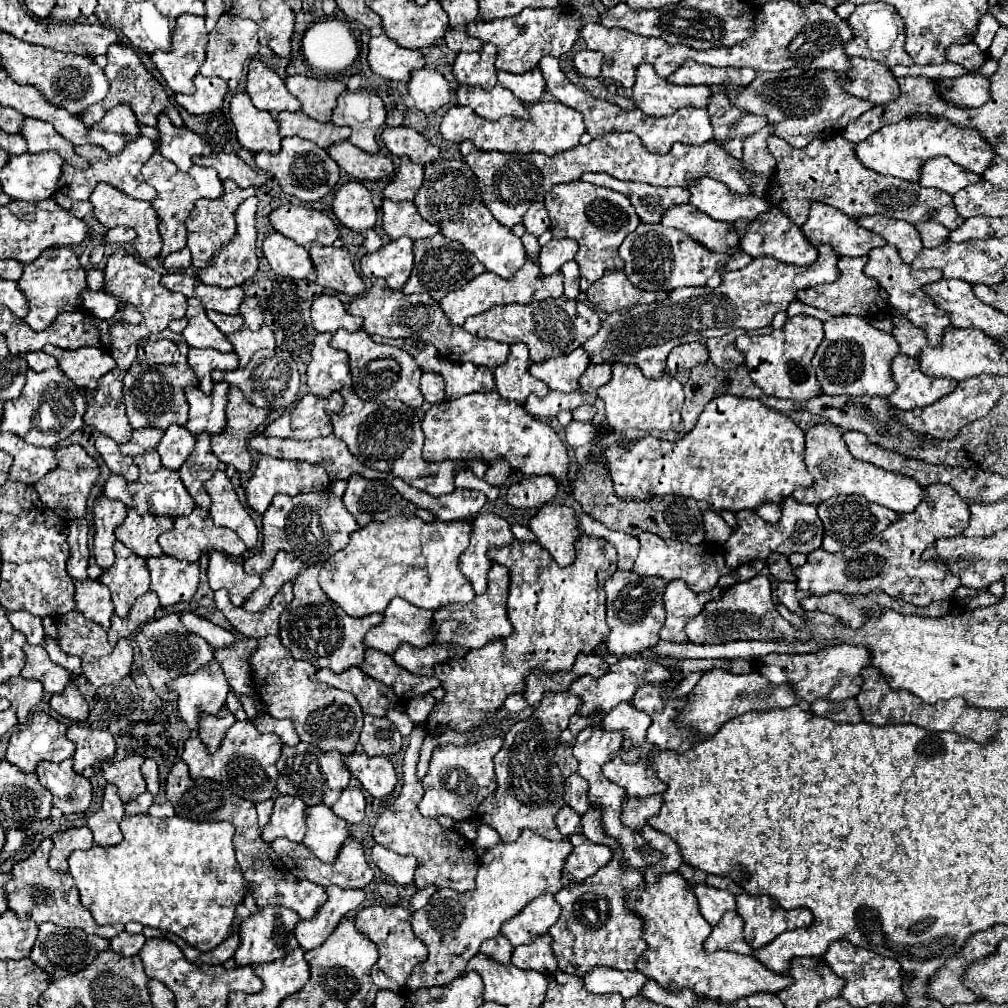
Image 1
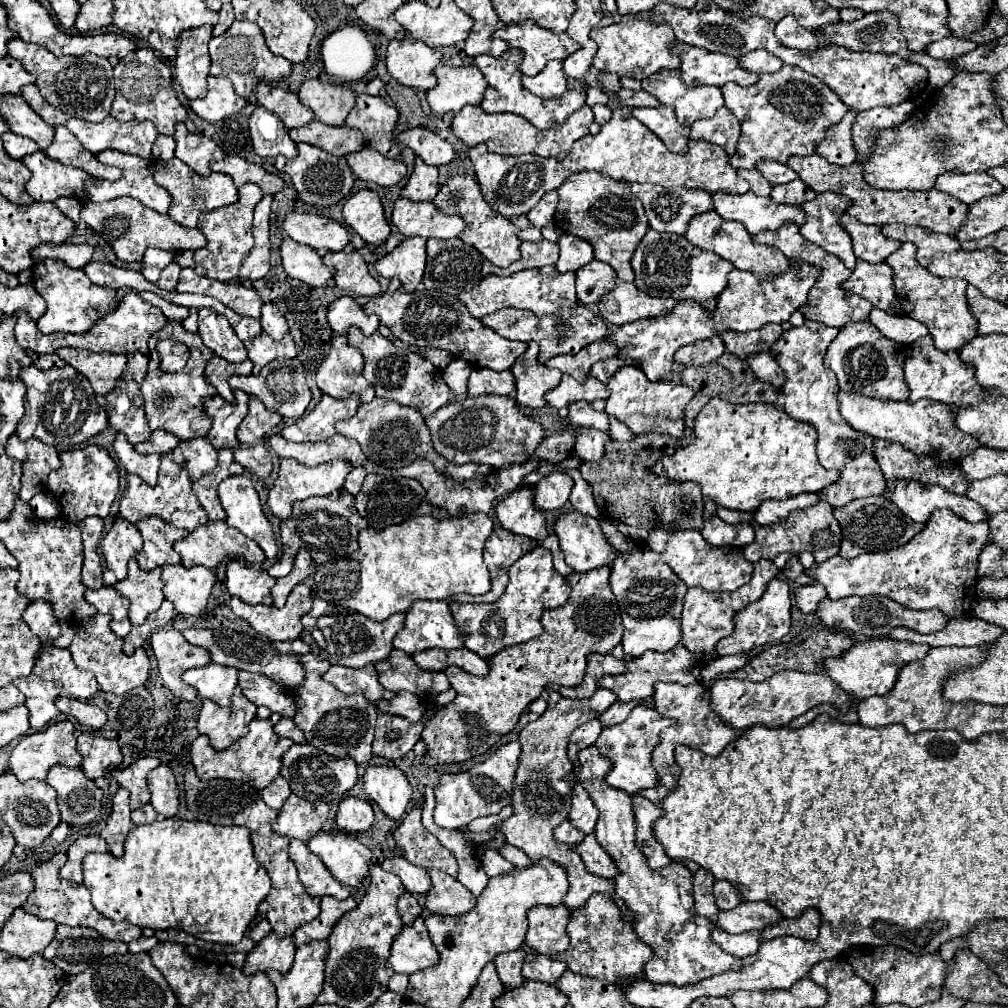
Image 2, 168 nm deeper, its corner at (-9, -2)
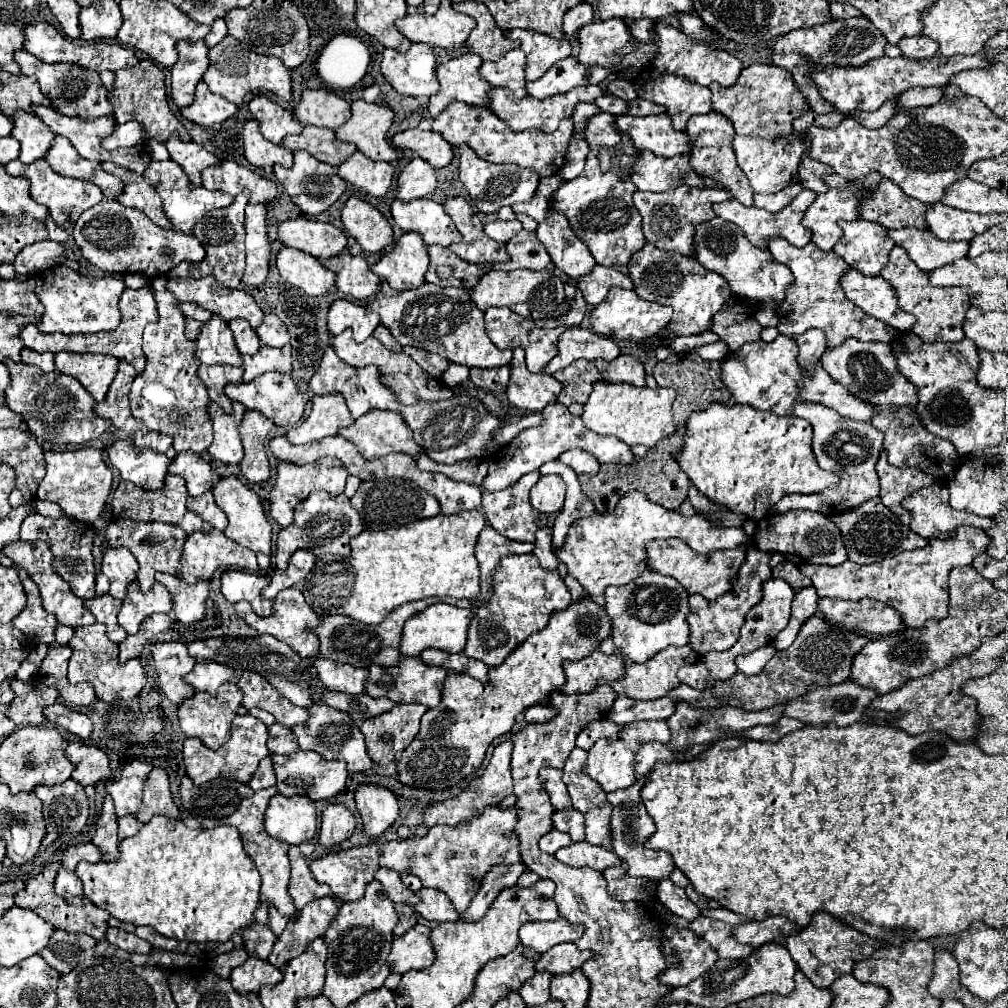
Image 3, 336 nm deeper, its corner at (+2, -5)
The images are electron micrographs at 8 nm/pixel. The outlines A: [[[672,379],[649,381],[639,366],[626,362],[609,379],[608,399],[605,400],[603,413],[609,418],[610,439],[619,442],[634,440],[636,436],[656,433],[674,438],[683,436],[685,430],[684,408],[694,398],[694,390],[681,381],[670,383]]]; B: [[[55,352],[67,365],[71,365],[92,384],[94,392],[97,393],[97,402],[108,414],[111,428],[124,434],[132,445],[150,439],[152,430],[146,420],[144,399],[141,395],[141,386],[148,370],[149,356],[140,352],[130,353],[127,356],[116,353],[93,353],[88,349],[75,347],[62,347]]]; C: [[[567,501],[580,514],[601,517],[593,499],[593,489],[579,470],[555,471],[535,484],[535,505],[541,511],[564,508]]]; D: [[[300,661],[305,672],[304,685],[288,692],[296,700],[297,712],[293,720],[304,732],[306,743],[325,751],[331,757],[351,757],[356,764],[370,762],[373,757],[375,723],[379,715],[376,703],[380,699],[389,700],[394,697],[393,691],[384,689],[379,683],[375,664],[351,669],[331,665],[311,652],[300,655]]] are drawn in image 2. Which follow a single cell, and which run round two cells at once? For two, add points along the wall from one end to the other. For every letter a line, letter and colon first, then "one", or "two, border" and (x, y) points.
A: two, border (609, 418), (613, 416), (623, 422), (636, 435)
B: two, border (127, 356), (115, 387), (105, 394), (97, 396)
C: two, border (567, 472), (573, 483), (568, 497), (569, 500)
D: two, border (331, 665), (323, 675), (325, 679), (345, 694), (362, 694), (375, 704)

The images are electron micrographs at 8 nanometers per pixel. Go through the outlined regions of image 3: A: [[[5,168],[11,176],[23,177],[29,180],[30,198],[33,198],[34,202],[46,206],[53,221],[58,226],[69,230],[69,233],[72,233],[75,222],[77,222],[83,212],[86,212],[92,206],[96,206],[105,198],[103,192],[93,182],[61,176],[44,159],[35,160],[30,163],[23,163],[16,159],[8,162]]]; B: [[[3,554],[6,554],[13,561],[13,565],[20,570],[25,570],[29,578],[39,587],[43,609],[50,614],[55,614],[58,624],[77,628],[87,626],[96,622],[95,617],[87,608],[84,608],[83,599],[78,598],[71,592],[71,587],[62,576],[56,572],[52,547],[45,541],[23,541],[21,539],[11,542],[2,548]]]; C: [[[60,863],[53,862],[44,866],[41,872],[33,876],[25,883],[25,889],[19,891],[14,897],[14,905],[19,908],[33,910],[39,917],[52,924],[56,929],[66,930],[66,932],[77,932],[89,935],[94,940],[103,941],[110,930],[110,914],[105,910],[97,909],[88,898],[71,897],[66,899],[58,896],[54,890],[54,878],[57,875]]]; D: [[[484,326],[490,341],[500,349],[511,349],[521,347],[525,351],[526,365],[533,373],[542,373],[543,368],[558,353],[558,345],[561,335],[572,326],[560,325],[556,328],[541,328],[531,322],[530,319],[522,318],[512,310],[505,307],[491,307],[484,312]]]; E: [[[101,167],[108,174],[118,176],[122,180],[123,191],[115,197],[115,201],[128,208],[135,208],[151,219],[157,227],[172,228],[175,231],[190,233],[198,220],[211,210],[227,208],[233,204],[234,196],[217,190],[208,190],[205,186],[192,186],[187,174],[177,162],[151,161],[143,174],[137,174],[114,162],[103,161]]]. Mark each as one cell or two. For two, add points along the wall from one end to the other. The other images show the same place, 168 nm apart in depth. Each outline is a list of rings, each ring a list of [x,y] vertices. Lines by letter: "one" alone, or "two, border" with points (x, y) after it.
A: one
B: one
C: one
D: one
E: two, border (142, 174), (160, 197), (162, 210), (171, 227)

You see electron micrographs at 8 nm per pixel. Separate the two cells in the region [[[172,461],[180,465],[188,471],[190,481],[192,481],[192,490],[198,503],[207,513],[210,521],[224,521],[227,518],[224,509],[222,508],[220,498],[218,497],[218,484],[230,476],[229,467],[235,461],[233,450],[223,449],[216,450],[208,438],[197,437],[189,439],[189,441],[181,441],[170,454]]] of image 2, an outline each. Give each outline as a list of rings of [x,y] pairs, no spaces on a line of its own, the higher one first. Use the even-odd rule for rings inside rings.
[[[197,437],[189,441],[180,440],[170,456],[174,463],[188,471],[192,482],[212,472],[218,464],[218,450],[205,437]]]
[[[218,450],[218,464],[215,469],[201,476],[200,480],[192,482],[193,493],[210,521],[224,521],[227,518],[217,490],[218,484],[230,476],[228,470],[234,461],[233,450]]]

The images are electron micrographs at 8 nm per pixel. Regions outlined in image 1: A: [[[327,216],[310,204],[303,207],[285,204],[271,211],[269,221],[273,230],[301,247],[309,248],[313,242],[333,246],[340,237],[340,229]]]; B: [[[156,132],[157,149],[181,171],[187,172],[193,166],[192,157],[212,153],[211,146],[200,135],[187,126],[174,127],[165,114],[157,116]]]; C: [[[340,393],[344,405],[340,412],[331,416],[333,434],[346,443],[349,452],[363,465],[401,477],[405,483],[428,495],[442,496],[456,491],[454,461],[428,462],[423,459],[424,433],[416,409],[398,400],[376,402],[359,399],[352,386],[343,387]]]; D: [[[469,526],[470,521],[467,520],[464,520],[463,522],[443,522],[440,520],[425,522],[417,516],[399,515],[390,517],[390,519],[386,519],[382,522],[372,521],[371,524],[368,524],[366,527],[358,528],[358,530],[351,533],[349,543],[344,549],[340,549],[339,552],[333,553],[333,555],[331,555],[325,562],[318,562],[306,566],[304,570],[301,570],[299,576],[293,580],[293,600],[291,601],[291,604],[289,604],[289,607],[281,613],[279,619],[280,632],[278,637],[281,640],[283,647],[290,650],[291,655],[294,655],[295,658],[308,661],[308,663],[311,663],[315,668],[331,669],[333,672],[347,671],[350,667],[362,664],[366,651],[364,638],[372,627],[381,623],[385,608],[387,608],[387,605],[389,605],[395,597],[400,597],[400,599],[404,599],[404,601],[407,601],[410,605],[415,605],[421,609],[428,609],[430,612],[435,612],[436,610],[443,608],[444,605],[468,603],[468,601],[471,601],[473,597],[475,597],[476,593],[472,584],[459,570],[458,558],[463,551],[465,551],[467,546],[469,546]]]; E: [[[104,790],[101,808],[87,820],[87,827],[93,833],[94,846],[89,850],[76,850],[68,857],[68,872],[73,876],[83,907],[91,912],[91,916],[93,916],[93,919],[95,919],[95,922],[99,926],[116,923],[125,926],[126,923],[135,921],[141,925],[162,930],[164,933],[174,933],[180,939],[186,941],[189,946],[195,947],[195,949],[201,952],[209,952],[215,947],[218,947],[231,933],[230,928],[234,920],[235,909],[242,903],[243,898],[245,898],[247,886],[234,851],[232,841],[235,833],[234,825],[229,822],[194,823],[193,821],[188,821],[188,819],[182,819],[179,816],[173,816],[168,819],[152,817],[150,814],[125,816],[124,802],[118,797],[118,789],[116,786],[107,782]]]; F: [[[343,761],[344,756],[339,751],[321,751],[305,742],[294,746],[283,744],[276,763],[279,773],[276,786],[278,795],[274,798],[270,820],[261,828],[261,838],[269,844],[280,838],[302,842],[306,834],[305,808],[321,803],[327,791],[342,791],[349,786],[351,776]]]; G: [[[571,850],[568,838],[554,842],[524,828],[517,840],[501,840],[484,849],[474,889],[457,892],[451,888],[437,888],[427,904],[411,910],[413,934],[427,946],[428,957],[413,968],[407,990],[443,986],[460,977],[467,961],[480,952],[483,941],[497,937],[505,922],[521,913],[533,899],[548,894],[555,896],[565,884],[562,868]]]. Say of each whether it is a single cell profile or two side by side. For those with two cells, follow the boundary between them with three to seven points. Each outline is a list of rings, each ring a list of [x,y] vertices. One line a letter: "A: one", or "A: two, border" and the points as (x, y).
A: one
B: one
C: one
D: two, border (323, 562), (318, 584), (333, 602), (353, 617), (382, 613)
E: two, border (124, 815), (119, 821), (122, 839), (112, 845), (94, 845)
F: two, border (278, 794), (298, 796), (308, 805)
G: one

